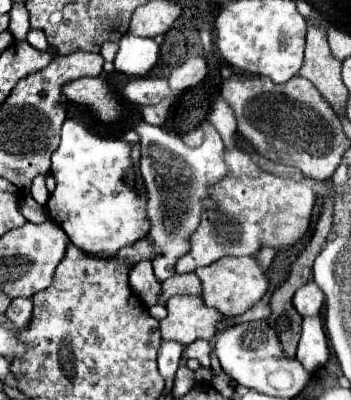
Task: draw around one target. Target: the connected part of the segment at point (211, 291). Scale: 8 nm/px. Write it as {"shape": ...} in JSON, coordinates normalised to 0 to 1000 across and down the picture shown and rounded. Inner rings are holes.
{"shape":[[[721,640],[618,650],[618,660],[561,675],[561,690],[578,710],[578,755],[641,790],[698,785],[726,755],[755,740],[766,720],[766,700]]]}

